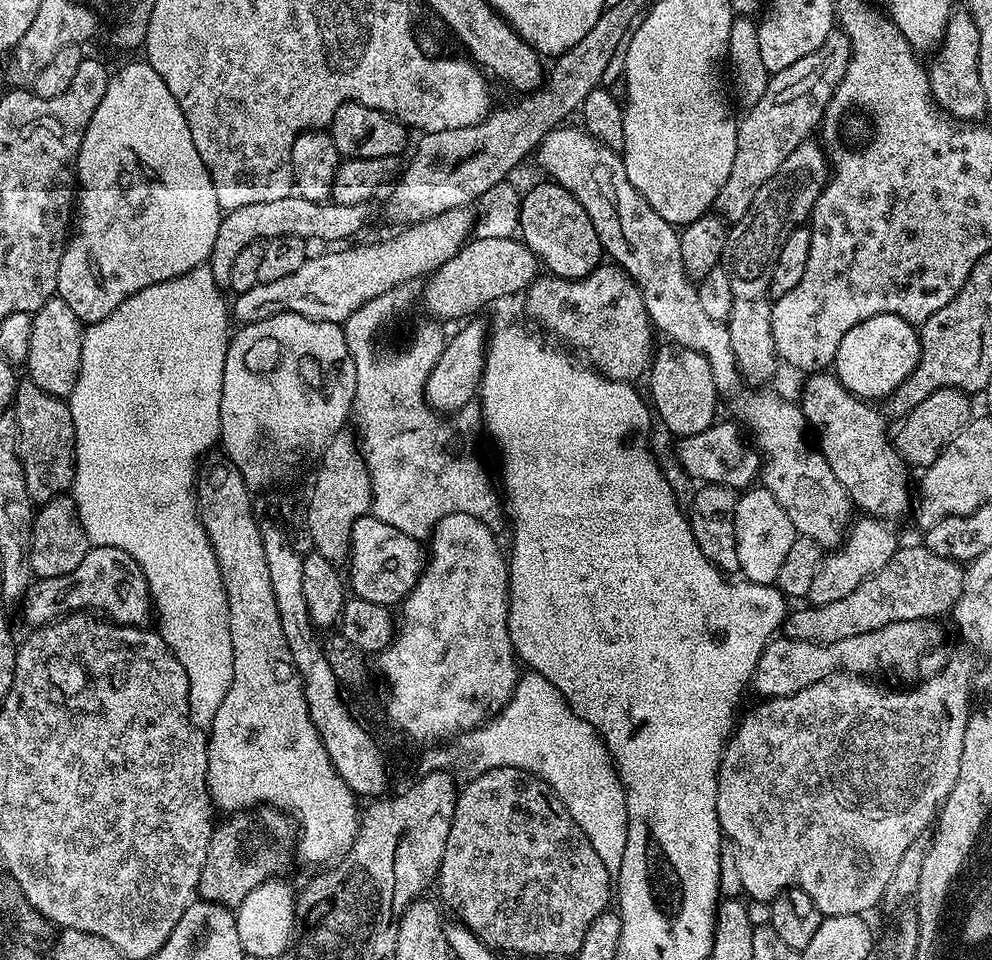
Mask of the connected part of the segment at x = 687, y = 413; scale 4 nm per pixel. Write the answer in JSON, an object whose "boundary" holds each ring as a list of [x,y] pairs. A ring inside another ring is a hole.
{"boundary":[[[664,342],[655,349],[647,373],[648,388],[652,391],[650,404],[655,415],[673,432],[676,438],[690,434],[702,434],[717,419],[714,374],[710,374],[710,362],[681,344]]]}

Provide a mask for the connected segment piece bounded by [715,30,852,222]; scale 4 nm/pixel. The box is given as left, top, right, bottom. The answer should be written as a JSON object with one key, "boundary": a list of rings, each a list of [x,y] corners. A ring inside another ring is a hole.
{"boundary":[[[833,30],[814,54],[798,58],[794,66],[786,66],[786,70],[775,73],[769,79],[766,94],[762,94],[762,98],[745,111],[748,113],[744,120],[742,116],[736,129],[734,166],[730,166],[730,178],[726,178],[726,186],[722,186],[715,202],[719,215],[725,221],[741,220],[746,210],[750,210],[754,194],[758,194],[760,187],[778,174],[782,162],[786,162],[786,158],[811,137],[808,135],[817,131],[824,118],[824,107],[846,74],[851,53],[852,43],[847,34]]]}

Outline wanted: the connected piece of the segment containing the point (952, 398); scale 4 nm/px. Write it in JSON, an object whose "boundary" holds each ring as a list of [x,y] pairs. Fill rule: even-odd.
{"boundary":[[[943,388],[930,394],[926,402],[914,406],[914,410],[903,417],[901,424],[904,425],[894,432],[896,451],[904,463],[917,470],[929,468],[938,454],[942,454],[942,450],[946,450],[946,446],[950,446],[950,442],[954,442],[954,438],[958,438],[958,434],[962,434],[973,420],[974,412],[968,400],[971,400],[969,393],[961,392],[959,388]]]}

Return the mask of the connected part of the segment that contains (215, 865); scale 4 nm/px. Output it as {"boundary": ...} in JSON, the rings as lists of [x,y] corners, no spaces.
{"boundary":[[[257,806],[224,818],[212,829],[206,860],[200,874],[198,892],[209,904],[222,904],[235,909],[250,890],[269,883],[279,868],[294,860],[298,839],[293,821],[279,808]]]}

